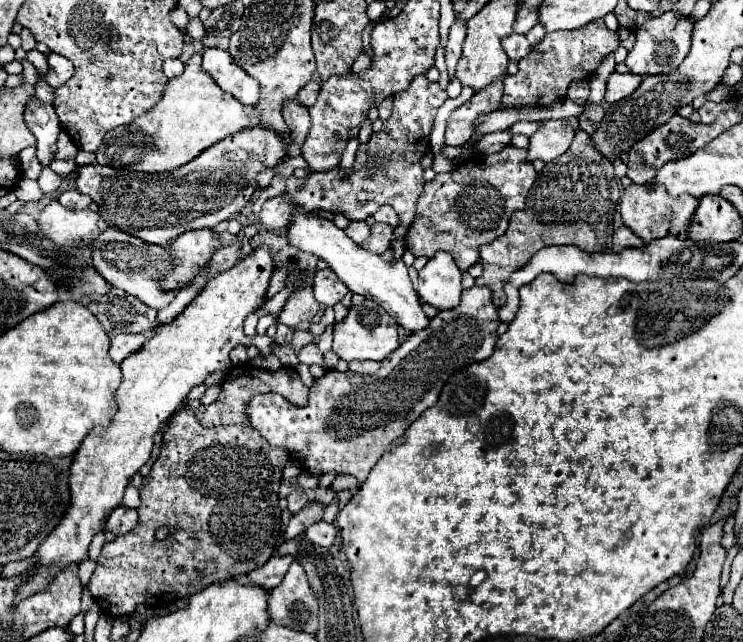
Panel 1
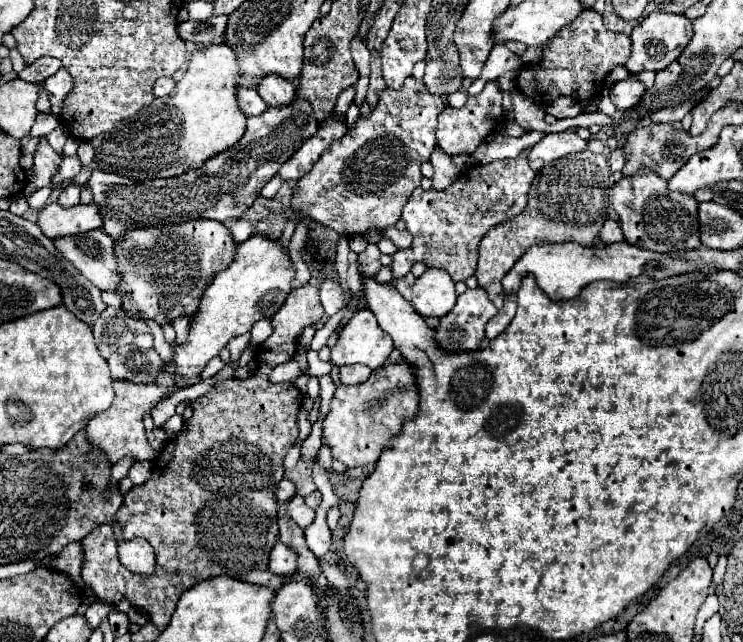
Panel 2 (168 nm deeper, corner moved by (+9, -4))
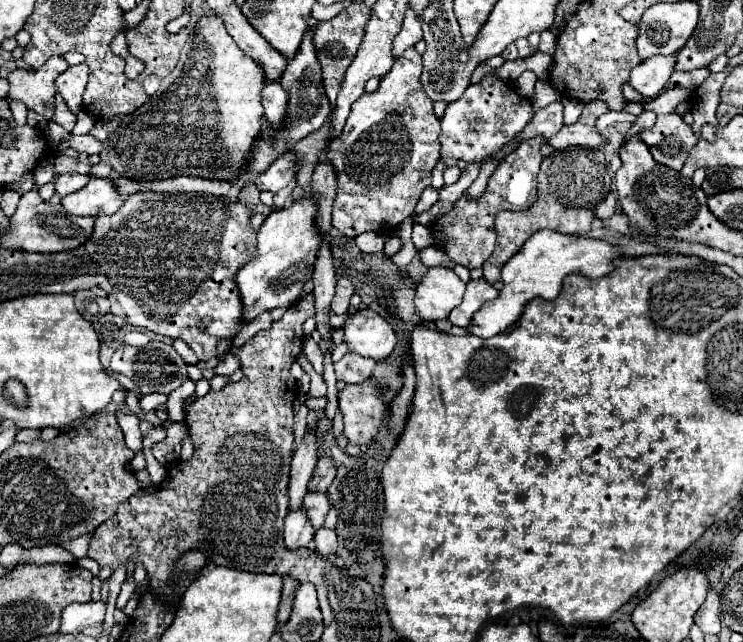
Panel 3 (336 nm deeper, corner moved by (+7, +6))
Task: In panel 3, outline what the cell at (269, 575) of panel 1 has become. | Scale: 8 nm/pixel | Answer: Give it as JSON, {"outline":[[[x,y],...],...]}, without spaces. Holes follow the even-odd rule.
{"outline":[[[293,510],[285,518],[285,546],[287,550],[299,550],[307,548],[307,544],[313,540],[313,526],[309,524],[305,510]]]}

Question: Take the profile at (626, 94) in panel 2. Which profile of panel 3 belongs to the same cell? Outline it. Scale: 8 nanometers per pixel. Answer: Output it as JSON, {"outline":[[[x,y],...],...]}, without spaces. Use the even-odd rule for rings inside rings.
{"outline":[[[651,56],[631,70],[629,84],[643,96],[655,98],[667,84],[673,72],[675,56]]]}

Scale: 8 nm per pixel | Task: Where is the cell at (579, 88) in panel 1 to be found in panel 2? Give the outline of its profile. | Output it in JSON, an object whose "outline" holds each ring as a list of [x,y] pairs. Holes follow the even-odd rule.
{"outline":[[[561,96],[561,98],[553,100],[545,108],[545,112],[547,114],[553,114],[555,118],[571,118],[571,116],[577,116],[581,112],[581,106],[575,100],[569,100],[567,96]]]}

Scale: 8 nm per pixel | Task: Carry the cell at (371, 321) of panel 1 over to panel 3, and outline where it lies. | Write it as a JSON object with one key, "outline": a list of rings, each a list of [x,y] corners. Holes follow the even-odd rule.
{"outline":[[[371,308],[349,314],[343,324],[343,332],[349,352],[373,360],[387,358],[393,352],[393,344],[397,344],[393,326]]]}

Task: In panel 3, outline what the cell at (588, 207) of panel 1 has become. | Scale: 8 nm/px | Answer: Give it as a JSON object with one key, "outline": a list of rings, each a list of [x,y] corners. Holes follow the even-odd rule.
{"outline":[[[569,146],[555,150],[541,162],[537,184],[537,200],[531,208],[521,212],[499,212],[495,216],[497,244],[491,258],[483,264],[483,278],[495,288],[501,290],[501,268],[503,264],[519,252],[525,240],[541,228],[549,228],[563,234],[587,234],[595,218],[595,206],[603,202],[611,190],[611,172],[605,160],[605,154],[599,148]]]}

